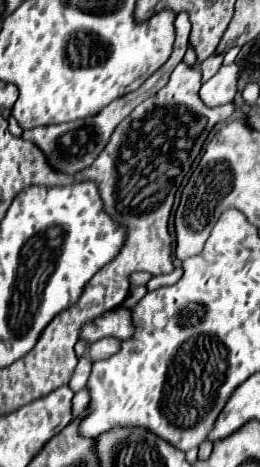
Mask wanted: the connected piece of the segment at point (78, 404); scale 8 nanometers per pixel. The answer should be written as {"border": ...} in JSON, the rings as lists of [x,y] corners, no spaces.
{"border":[[[83,388],[81,392],[75,394],[73,398],[73,416],[75,414],[81,414],[81,410],[85,410],[89,404],[89,388]]]}

